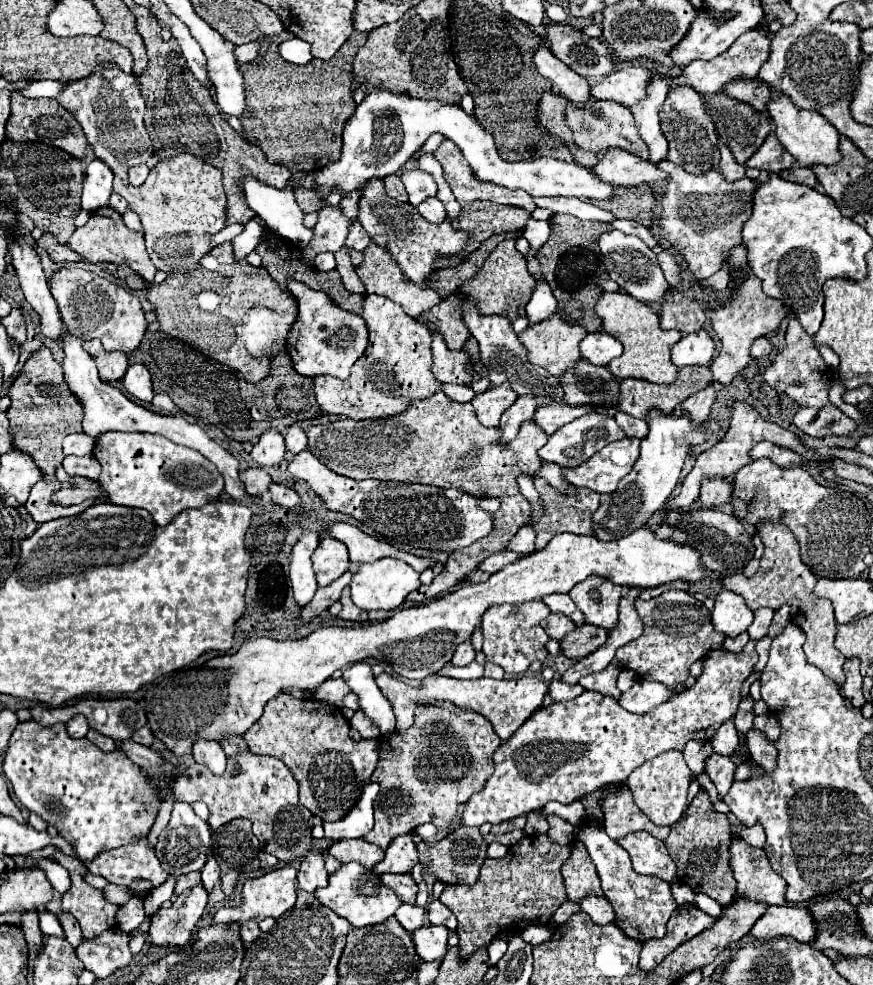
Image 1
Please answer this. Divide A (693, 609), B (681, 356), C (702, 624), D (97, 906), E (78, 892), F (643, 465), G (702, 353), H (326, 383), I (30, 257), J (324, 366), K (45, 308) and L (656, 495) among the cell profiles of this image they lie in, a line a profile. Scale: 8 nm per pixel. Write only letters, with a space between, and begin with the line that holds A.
A C
B G
D E
F L
H
I K
J

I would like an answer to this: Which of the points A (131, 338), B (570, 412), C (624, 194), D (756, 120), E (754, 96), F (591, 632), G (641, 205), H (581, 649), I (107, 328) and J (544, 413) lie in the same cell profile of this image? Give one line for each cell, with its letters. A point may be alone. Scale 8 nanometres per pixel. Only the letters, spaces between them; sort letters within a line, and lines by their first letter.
A I
B J
C G
D
E
F H

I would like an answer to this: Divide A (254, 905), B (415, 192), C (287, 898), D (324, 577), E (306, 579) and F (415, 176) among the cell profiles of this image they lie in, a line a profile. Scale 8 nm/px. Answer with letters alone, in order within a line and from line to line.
A C
B F
D
E

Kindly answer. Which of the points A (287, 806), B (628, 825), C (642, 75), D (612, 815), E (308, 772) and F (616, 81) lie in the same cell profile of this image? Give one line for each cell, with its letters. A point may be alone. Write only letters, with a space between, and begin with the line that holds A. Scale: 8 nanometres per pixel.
A
B D
C F
E

